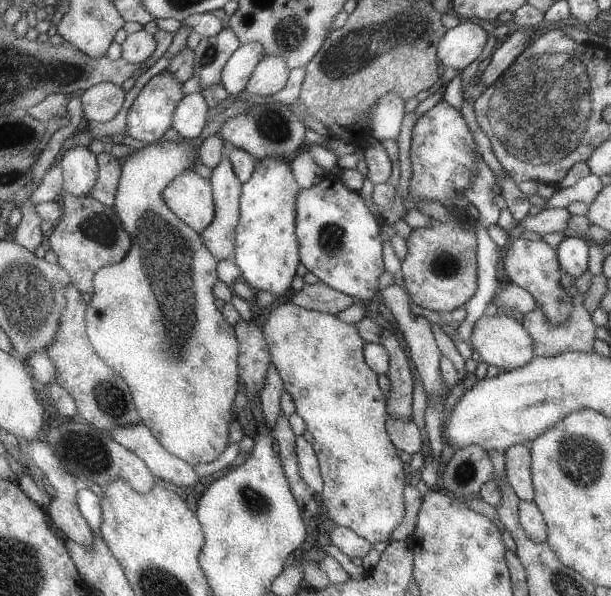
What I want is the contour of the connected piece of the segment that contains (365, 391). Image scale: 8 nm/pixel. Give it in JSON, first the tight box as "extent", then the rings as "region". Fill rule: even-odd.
{"extent":[261,301,406,545],"region":[[[277,301],[266,311],[265,323],[261,330],[267,345],[270,348],[273,368],[283,380],[283,390],[291,396],[292,402],[295,406],[295,413],[304,421],[308,432],[312,435],[312,442],[310,444],[312,445],[319,464],[319,473],[321,474],[323,482],[320,496],[322,504],[324,504],[324,508],[326,509],[327,516],[333,520],[334,524],[349,528],[364,540],[369,541],[371,545],[386,540],[390,542],[389,538],[391,532],[397,524],[400,524],[400,521],[404,516],[403,490],[406,486],[406,480],[404,480],[402,462],[400,462],[400,458],[398,458],[399,450],[396,450],[392,443],[390,443],[388,434],[386,434],[386,426],[384,426],[384,424],[386,424],[386,415],[388,413],[385,395],[382,394],[376,383],[378,374],[366,364],[364,357],[364,346],[366,342],[357,333],[356,325],[354,323],[341,321],[338,317],[331,315],[330,313],[305,309],[293,305],[290,302],[284,302],[284,304],[282,304],[280,301]]]}

